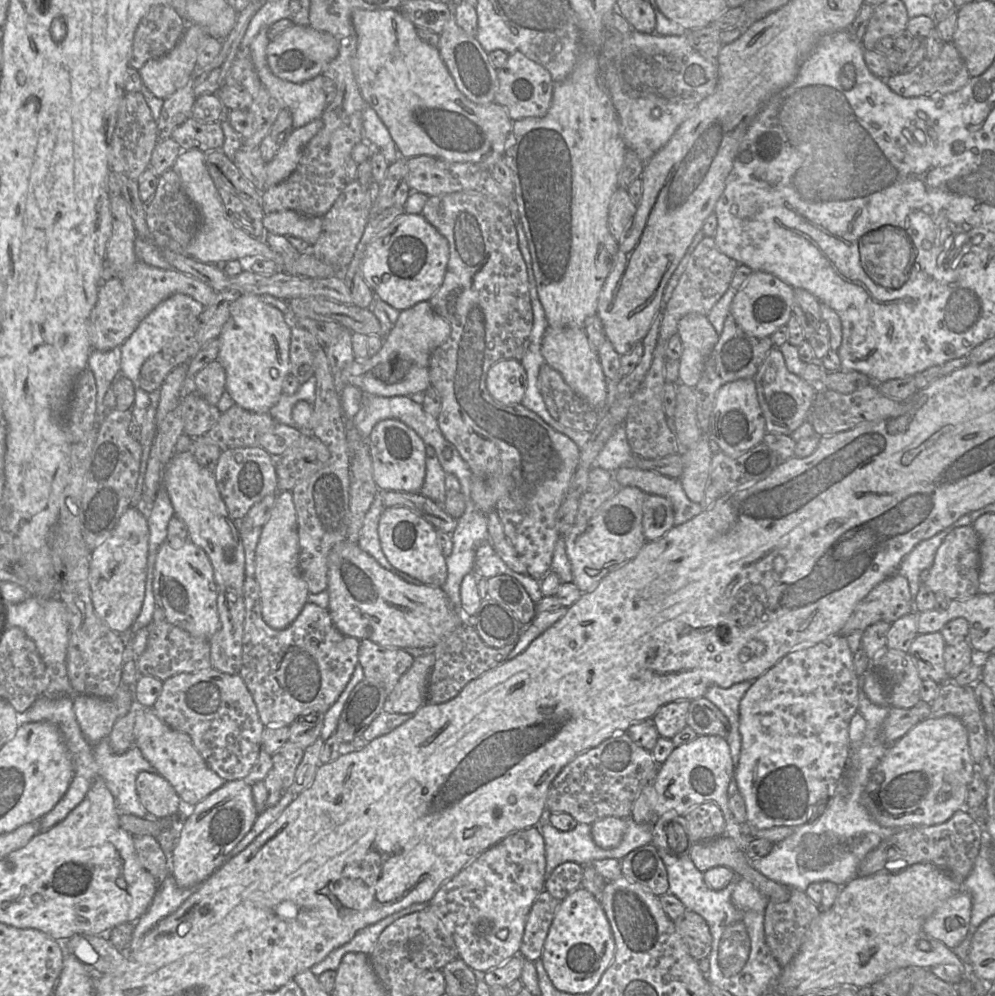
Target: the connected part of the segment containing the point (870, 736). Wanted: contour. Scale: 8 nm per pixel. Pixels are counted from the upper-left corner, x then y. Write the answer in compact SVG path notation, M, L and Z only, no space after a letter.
M859 676L858 712L867 722L864 740L850 755L845 774L825 811L815 821L796 827L790 836L773 843L766 856L749 859L750 866L766 878L804 893L811 883L845 885L857 876L860 863L870 851L902 829L880 826L862 804L863 791L889 748L882 740L882 728L891 708L872 703L862 688L862 679Z

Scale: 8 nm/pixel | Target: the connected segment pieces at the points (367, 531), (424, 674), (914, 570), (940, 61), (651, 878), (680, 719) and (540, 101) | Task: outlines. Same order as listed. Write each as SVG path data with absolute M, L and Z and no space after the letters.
M380 490L365 514L357 544L361 550L371 555L383 568L397 573L397 569L390 564L383 553L379 540L378 526L384 509Z
M433 653L415 658L411 667L389 694L384 710L390 713L413 715L425 704L428 680L435 660Z
M964 515L951 526L936 534L930 539L920 542L901 562L897 573L906 577L909 582L911 593L911 613L917 613L915 607L915 599L921 586L921 573L929 570L934 562L937 549L944 541L946 536L953 530L970 526L977 518L970 515Z
M952 42L944 43L939 56L935 59L924 59L915 68L907 73L893 74L885 81L888 87L902 97L923 97L945 95L963 88L971 76L967 67Z
M653 844L639 847L620 860L622 875L656 896L669 892L665 865Z
M678 700L662 705L652 717L661 737L673 738L687 726L690 700Z
M514 52L509 54L506 63L497 69L497 88L493 101L503 106L513 121L541 117L550 107L554 87L555 83L547 69L521 52Z

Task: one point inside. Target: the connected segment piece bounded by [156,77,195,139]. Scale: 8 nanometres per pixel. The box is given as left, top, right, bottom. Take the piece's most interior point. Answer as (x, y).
(177, 108)

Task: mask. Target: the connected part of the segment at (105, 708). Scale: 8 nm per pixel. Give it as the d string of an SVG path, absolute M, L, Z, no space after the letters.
M76 694L73 708L81 732L92 747L109 736L118 719L118 710L112 698Z

